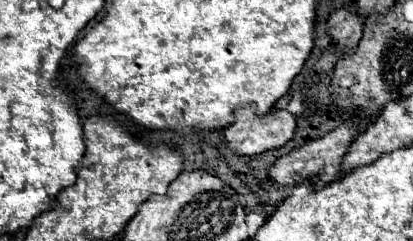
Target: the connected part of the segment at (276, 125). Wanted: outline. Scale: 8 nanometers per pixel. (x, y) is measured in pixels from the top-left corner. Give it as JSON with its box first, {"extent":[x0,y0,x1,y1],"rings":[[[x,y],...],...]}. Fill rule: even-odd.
{"extent":[224,106,296,156],"rings":[[[246,106],[238,118],[224,130],[228,146],[246,156],[258,156],[266,150],[274,150],[292,140],[296,130],[296,116],[288,110],[270,110],[268,114],[256,114],[252,106]]]}

